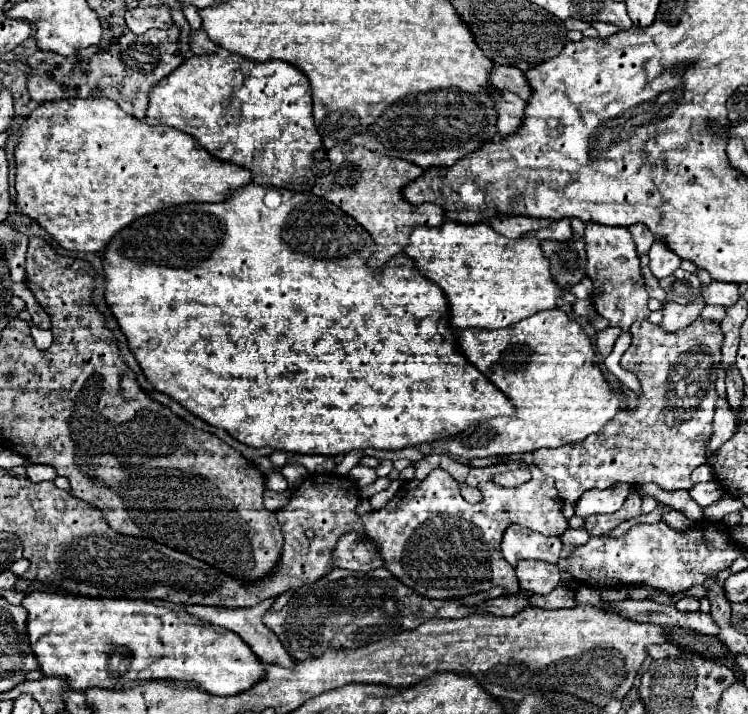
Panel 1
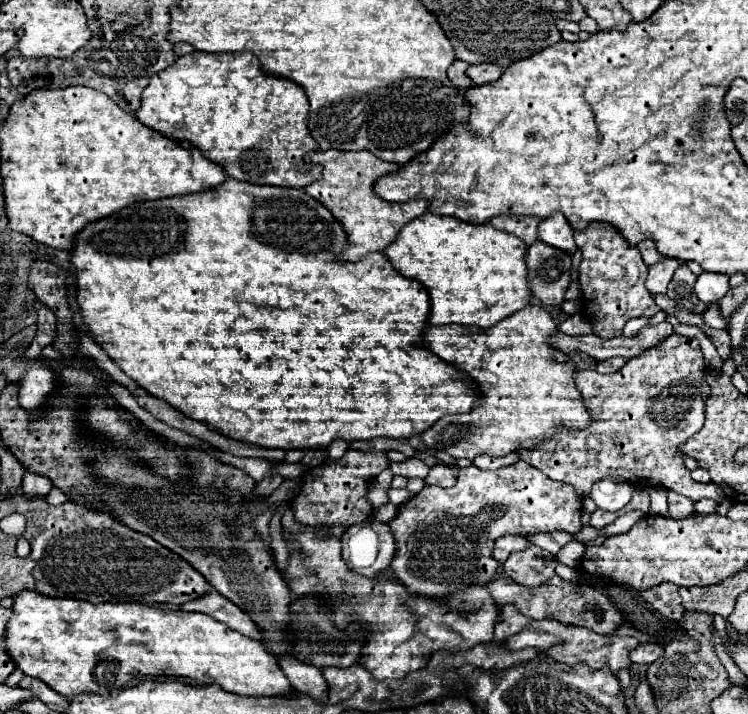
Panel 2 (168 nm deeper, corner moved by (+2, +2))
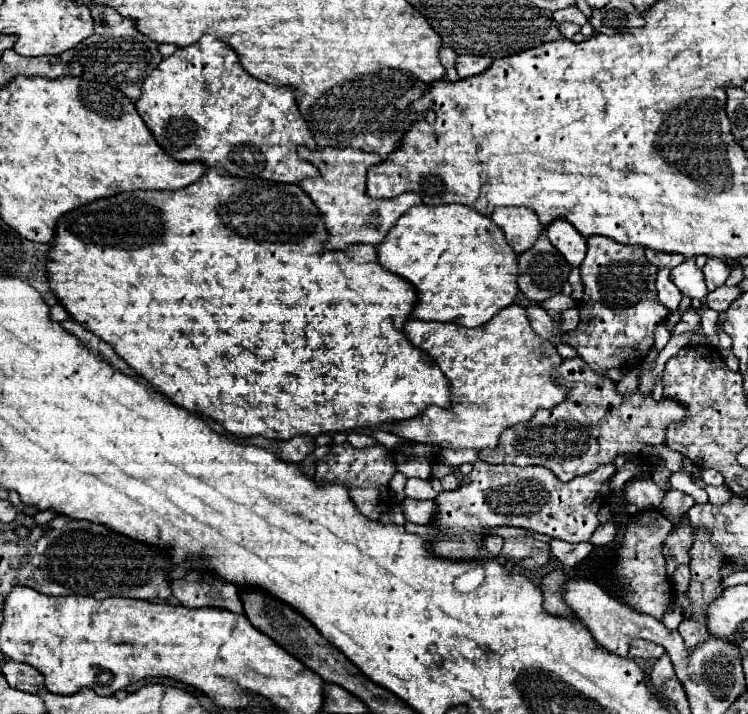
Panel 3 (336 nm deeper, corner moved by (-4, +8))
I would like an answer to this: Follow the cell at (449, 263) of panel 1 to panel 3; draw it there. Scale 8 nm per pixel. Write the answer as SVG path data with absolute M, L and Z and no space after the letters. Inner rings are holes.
M419 204L409 208L387 232L377 246L377 260L385 270L405 278L417 292L417 304L411 318L427 322L453 322L465 328L477 328L489 322L501 308L513 304L517 290L517 256L509 250L505 238L487 216L477 214L463 204L427 206Z

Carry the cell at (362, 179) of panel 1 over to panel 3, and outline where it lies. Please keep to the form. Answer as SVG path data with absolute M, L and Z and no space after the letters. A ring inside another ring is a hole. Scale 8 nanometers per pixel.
M301 148L299 156L307 162L313 162L313 166L319 168L317 178L305 178L299 186L321 212L321 218L329 232L329 238L325 240L325 250L341 250L351 244L377 246L385 238L389 228L399 220L401 214L405 214L411 206L421 204L421 196L417 192L405 192L393 200L375 200L365 194L367 170L369 166L381 162L381 156L377 154L365 154L353 148L345 150L323 148L321 152Z

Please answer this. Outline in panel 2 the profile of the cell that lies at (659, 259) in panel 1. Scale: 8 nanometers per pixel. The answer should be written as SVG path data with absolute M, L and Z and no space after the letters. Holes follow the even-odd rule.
M663 258L659 260L657 264L649 266L649 274L647 274L647 290L651 294L659 294L659 292L665 292L667 290L667 284L673 276L673 272L681 266L681 262L677 258Z

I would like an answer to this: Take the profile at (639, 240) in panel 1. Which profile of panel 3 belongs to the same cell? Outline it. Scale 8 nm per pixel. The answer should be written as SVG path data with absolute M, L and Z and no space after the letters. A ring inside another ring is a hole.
M645 250L645 254L647 254L647 260L657 268L675 268L677 264L685 260L685 256L681 254L667 254L667 252L657 252L657 250Z

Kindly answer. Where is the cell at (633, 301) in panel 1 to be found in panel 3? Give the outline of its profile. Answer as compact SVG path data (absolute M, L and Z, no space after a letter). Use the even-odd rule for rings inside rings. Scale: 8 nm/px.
M591 236L587 240L587 254L579 270L581 270L581 282L585 288L583 298L577 304L579 324L575 330L561 334L561 342L575 348L577 354L591 366L591 370L601 376L605 376L607 370L611 368L635 366L651 350L655 342L655 326L663 322L669 314L669 310L665 310L665 306L657 302L655 280L657 280L659 270L647 262L643 246L625 246L605 236Z

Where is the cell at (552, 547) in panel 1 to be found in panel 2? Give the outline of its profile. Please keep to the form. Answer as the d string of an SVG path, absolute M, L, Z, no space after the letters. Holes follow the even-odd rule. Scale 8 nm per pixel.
M503 536L495 542L495 548L493 548L493 554L495 554L495 560L499 564L503 564L511 552L517 552L517 550L525 550L525 548L531 548L533 544L525 538L525 536Z

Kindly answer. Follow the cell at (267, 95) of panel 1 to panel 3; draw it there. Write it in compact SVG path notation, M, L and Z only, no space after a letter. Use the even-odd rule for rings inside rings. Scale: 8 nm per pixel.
M203 36L199 42L179 48L173 56L163 58L143 82L135 108L157 144L177 162L201 162L233 176L263 178L283 184L297 184L319 174L313 164L301 160L297 154L299 146L315 146L315 142L295 104L295 90L253 78L241 68L233 48L213 36Z

